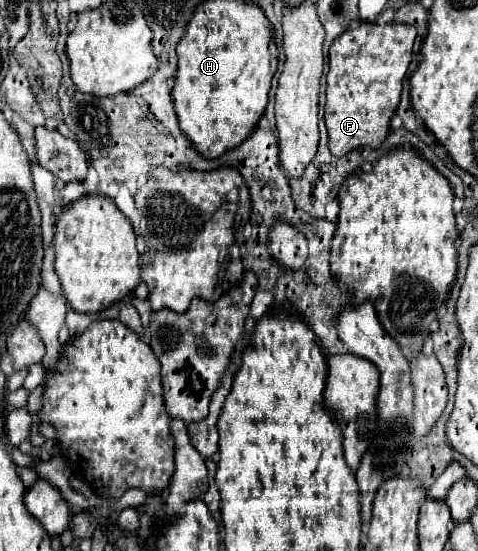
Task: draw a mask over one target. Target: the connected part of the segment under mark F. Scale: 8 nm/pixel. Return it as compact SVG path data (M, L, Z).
M358 23L346 29L330 45L330 71L326 87L326 127L330 151L344 157L354 149L378 149L390 133L390 119L396 113L402 81L412 61L416 29L404 23Z

